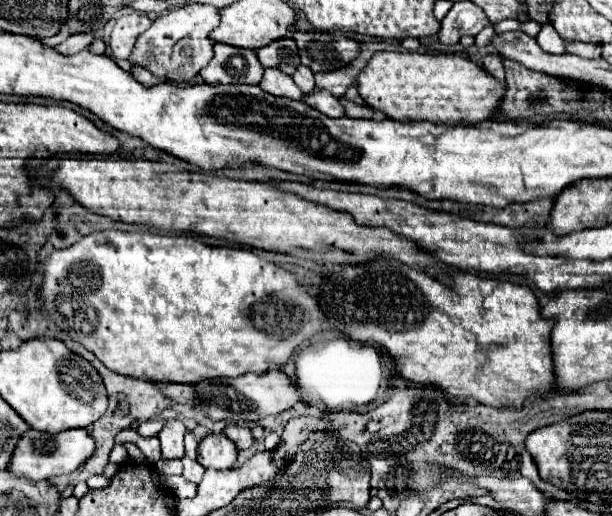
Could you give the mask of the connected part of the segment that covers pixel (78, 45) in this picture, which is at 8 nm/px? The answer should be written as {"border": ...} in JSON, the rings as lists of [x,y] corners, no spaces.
{"border":[[[74,34],[74,36],[70,36],[66,42],[54,46],[54,50],[60,52],[60,54],[66,54],[66,56],[68,56],[68,54],[76,54],[76,52],[88,48],[88,44],[90,44],[92,40],[94,40],[94,34]]]}

